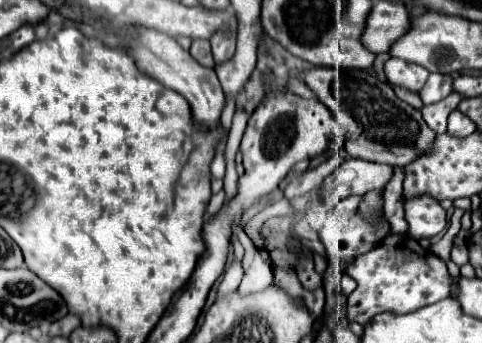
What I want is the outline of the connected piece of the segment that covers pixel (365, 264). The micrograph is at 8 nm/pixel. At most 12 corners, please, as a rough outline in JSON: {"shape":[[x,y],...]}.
{"shape":[[390,233],[346,273],[348,319],[450,297],[446,263]]}

